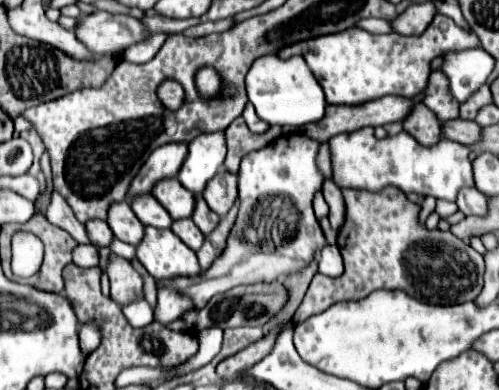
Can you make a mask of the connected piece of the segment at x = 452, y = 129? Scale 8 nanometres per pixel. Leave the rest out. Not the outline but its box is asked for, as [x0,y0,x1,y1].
[442,118,480,144]

